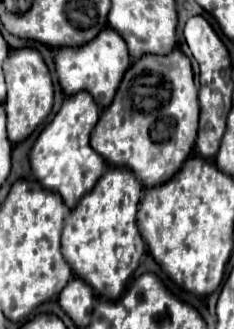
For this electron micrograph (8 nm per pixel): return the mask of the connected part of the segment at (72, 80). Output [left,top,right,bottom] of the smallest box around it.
[54,27,132,109]

